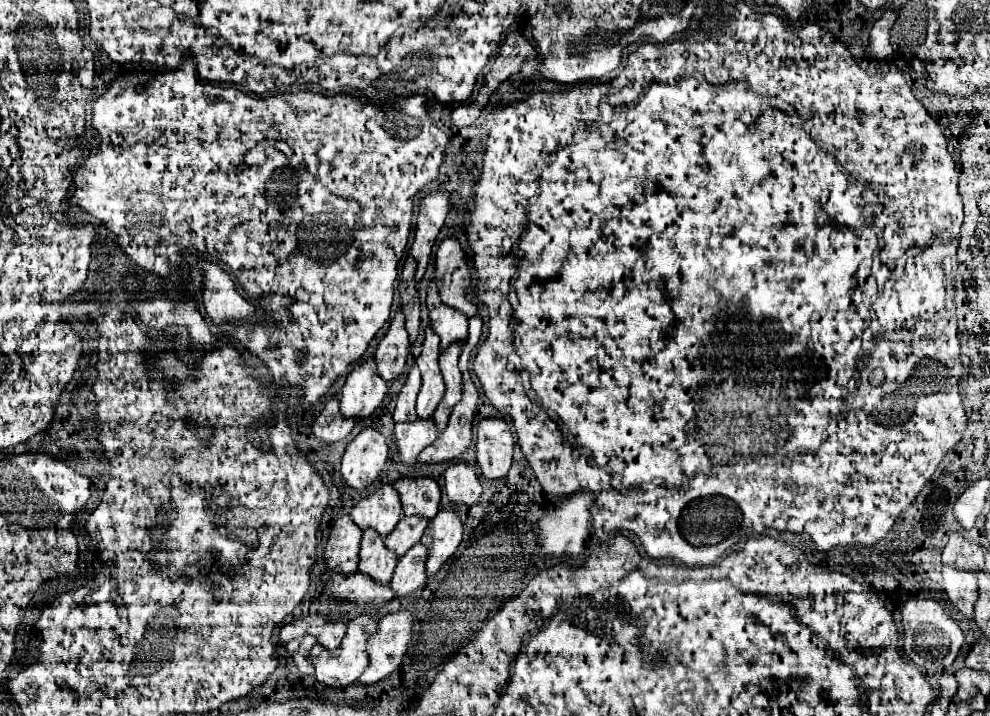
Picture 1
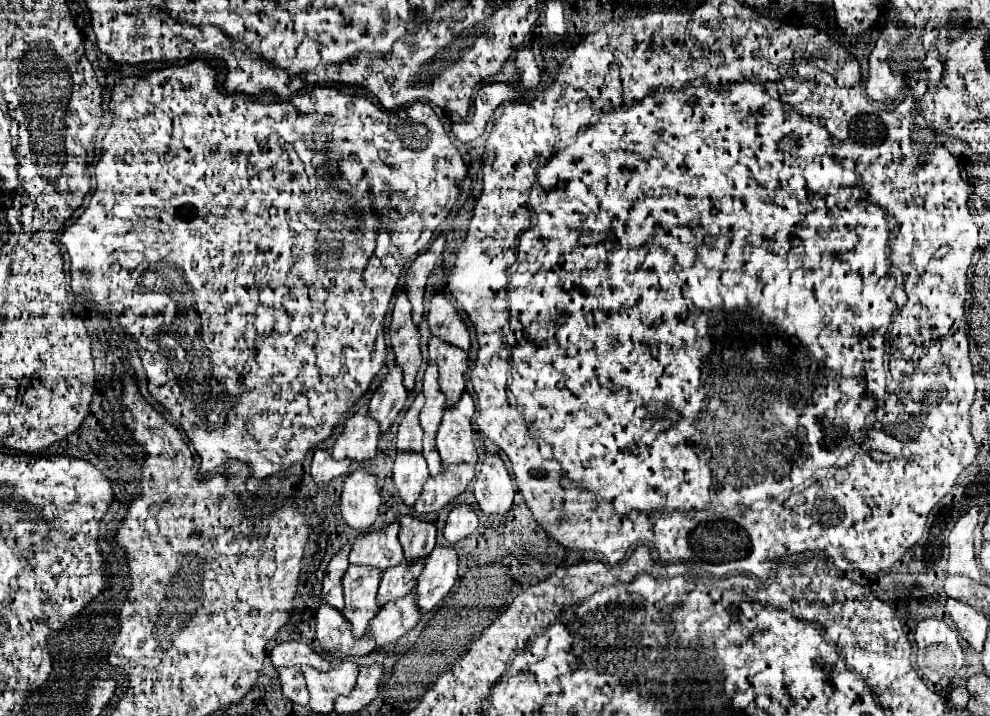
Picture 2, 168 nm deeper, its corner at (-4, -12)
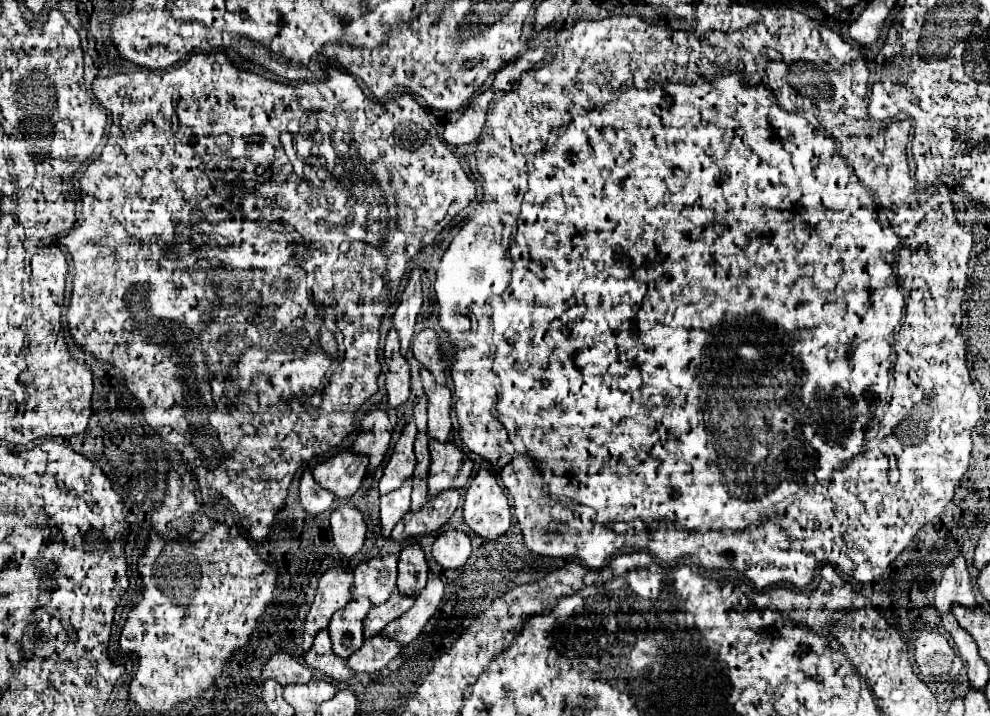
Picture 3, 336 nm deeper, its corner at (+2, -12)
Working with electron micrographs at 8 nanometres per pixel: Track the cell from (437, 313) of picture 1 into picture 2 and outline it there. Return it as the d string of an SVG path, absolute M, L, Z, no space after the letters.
M430 336L428 340L430 358L440 368L440 388L446 396L446 404L452 406L462 396L466 386L466 372L470 368L470 356L466 350L458 350L458 346L450 346L448 342L440 342L440 338Z

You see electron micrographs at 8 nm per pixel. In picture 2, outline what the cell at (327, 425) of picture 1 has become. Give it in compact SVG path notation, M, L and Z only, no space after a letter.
M314 450L314 460L310 466L310 474L316 480L318 486L326 486L332 478L348 474L352 470L362 468L360 462L350 462L350 458L344 460L334 460L330 458L328 450Z

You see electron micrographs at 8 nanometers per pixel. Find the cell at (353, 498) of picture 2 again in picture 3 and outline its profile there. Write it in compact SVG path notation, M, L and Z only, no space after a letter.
M344 504L330 516L330 532L340 554L344 554L346 558L354 558L364 544L366 522L360 510Z

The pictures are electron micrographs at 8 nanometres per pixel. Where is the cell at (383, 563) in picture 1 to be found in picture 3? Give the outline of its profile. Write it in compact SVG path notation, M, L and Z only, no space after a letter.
M368 598L352 600L344 610L336 612L330 620L328 634L332 640L332 650L340 658L348 658L354 654L364 642L364 618L372 604Z

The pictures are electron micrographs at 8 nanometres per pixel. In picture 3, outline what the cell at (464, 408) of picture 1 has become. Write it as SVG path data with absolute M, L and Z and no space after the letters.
M456 490L442 492L434 500L428 500L422 510L408 512L398 522L398 526L392 530L390 538L400 544L408 538L426 536L426 534L432 534L432 532L440 530L452 518L454 510L458 508L458 500L460 500L460 496L458 496Z

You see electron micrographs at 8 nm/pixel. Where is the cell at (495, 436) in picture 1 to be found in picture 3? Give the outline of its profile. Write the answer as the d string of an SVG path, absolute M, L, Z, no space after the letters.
M482 468L466 490L464 522L486 542L500 538L512 524L510 502L496 478Z

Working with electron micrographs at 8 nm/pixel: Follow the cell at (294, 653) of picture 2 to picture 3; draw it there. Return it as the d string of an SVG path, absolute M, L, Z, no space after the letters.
M286 652L274 654L270 662L262 668L262 680L276 680L280 686L288 684L304 684L314 678L314 670L300 664L296 658L292 658Z

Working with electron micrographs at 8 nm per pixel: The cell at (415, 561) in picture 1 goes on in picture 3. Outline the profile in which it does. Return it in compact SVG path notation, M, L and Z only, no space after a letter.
M378 634L368 638L362 648L346 660L346 666L356 674L372 674L382 670L398 652L400 646L392 638L384 638L382 634Z

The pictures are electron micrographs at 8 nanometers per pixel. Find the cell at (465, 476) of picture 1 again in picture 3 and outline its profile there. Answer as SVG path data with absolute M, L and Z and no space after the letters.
M444 532L436 538L432 546L432 558L444 568L444 570L456 570L466 564L470 556L470 538L464 532Z

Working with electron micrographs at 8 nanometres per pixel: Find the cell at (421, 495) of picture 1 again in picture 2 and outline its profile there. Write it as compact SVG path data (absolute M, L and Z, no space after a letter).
M400 516L400 544L408 562L416 558L426 558L436 546L436 526L430 520L420 520L416 516Z

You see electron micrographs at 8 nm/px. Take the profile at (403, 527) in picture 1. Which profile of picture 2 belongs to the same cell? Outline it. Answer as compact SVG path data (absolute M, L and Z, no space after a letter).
M402 562L402 566L394 566L394 570L386 570L382 574L382 582L378 590L378 604L384 606L386 602L406 596L410 590L414 590L422 566L424 566L422 562L412 562L412 564Z

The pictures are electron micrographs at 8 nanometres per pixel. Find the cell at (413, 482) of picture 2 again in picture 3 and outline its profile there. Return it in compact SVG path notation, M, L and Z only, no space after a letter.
M406 480L398 490L384 494L380 498L380 534L384 538L390 536L392 528L410 510L410 492L412 492L412 480Z

